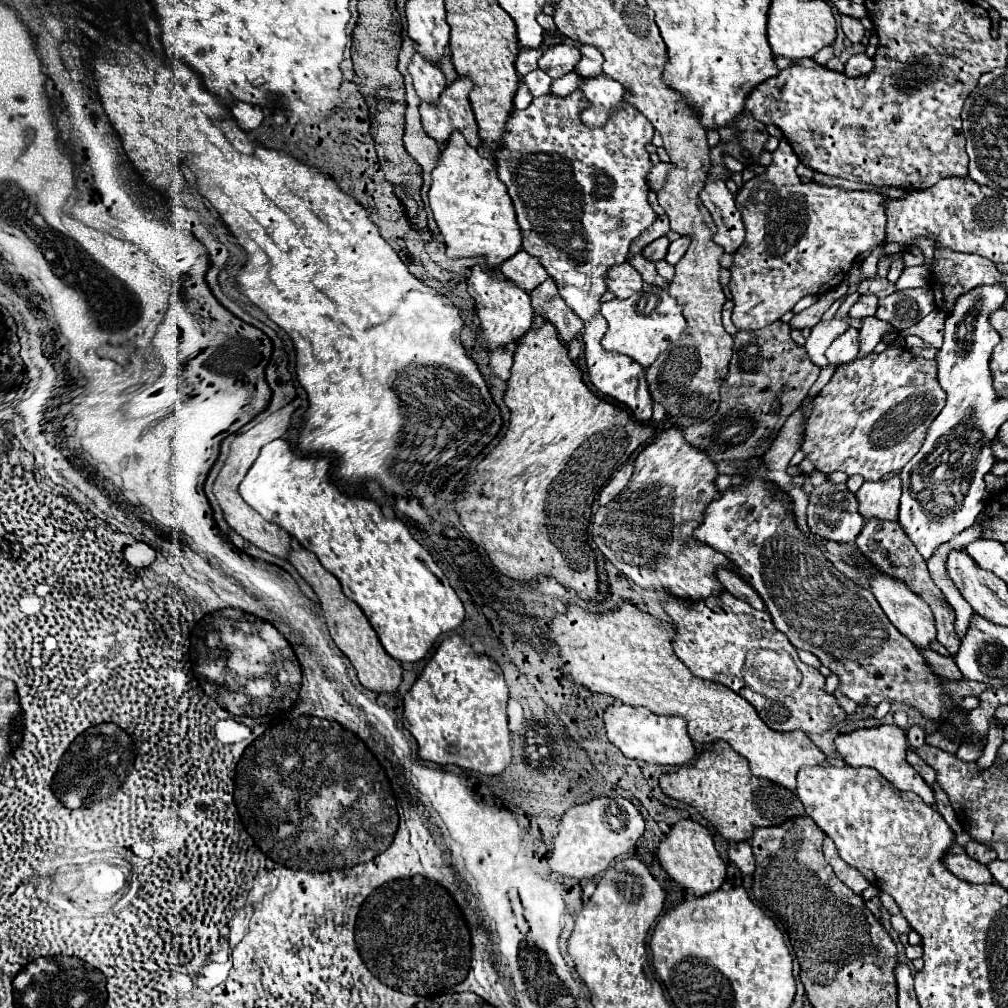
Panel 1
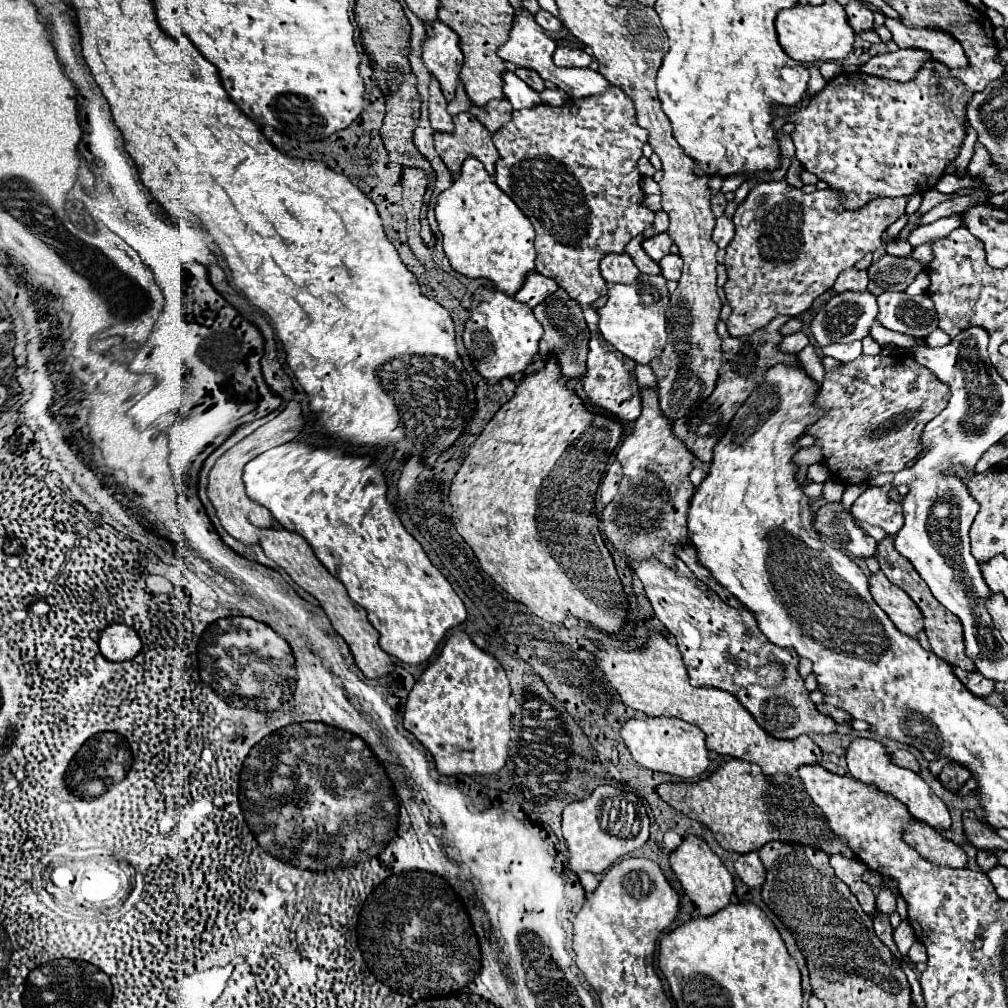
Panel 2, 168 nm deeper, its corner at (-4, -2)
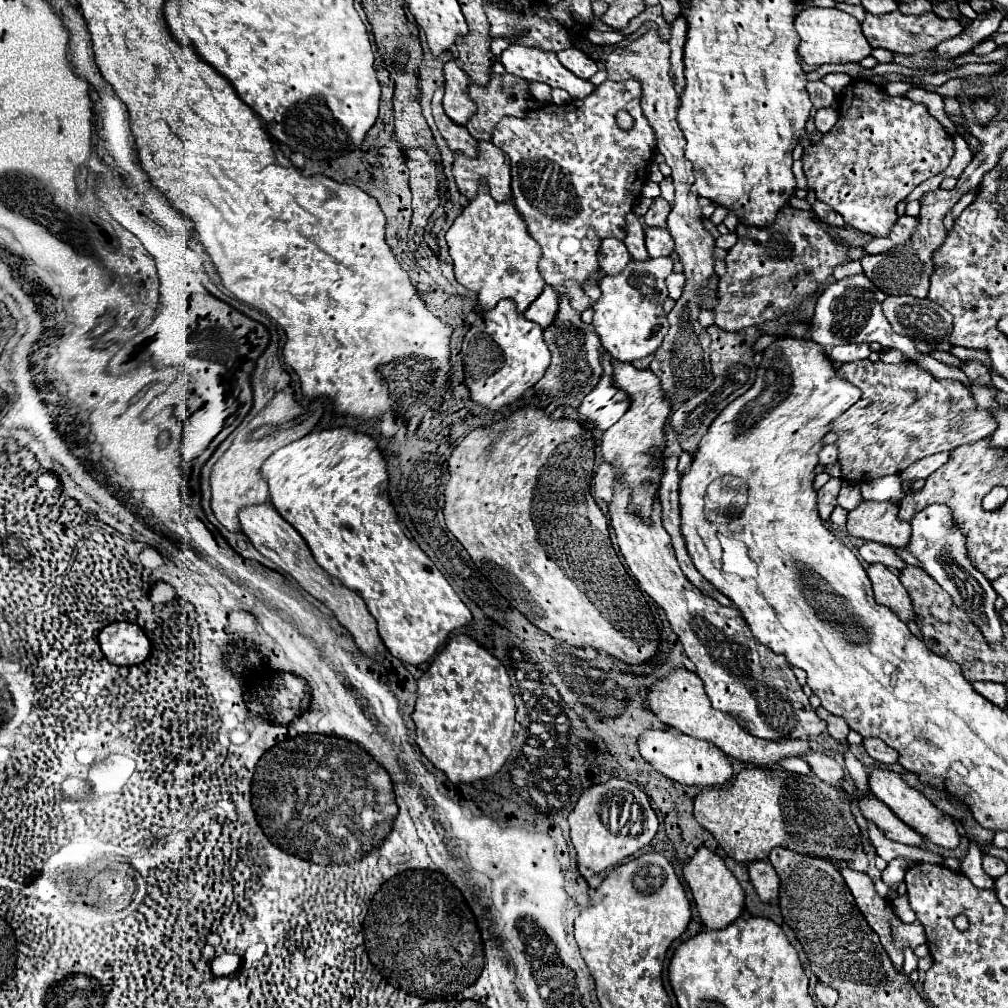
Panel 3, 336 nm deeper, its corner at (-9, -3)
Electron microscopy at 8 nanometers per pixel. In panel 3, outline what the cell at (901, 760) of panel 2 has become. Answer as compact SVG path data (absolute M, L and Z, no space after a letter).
M868 737L868 739L862 741L862 745L866 747L866 753L868 753L872 759L876 759L876 761L880 761L880 763L886 763L886 765L896 763L896 755L898 755L898 753L896 753L894 749L890 749L882 739Z

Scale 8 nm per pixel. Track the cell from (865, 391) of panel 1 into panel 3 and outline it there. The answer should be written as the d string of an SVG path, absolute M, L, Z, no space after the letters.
M858 361L858 363L844 363L838 367L838 377L846 379L848 383L856 385L862 391L862 399L854 403L844 415L840 415L832 423L832 431L838 435L838 449L840 449L840 465L842 465L842 479L852 483L864 483L884 475L898 475L914 461L920 461L928 455L940 451L952 451L962 443L974 443L992 435L998 427L990 413L978 409L972 393L954 379L934 379L930 373L920 369L914 361L902 361L896 365L886 365L882 361Z

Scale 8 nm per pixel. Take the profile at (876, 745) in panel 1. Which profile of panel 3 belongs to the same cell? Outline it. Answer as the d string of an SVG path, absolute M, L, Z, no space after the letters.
M872 769L870 775L868 775L868 785L870 785L870 791L888 809L892 809L896 813L896 817L900 817L908 827L912 827L916 833L920 833L926 841L930 841L934 845L940 845L944 849L956 849L958 847L960 835L956 831L956 825L954 825L952 817L946 815L946 813L942 813L940 809L936 809L920 791L908 787L898 773L888 771L888 769Z

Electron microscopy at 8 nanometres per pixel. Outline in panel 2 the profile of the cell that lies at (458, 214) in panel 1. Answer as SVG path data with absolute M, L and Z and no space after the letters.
M475 156L465 158L459 178L453 180L453 184L437 196L435 216L437 216L439 230L443 234L443 250L455 272L469 276L469 278L487 278L495 284L497 290L501 290L509 296L515 296L515 292L521 288L521 282L525 280L525 274L535 270L533 224L517 208L517 204L495 184L495 178L485 170L485 166L481 166L481 162L477 162Z

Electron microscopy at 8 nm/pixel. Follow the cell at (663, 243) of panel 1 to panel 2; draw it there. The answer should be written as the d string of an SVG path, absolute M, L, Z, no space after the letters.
M659 234L659 236L643 240L643 250L647 252L649 258L653 258L653 260L659 262L665 254L669 254L671 244L673 244L673 240L669 238L669 234Z

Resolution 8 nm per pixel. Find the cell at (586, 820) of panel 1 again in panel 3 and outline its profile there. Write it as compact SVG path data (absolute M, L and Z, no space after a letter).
M618 777L588 787L580 795L568 821L578 863L586 865L594 873L604 873L606 869L620 865L626 857L646 847L658 831L658 817L650 807L646 793L630 781Z

